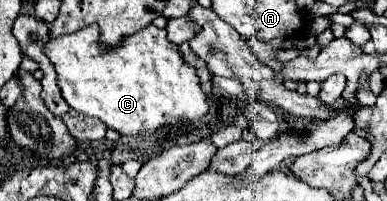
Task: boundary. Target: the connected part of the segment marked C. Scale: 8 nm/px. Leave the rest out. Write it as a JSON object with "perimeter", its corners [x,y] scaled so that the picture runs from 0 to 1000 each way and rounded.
{"perimeter":[[[227,124],[202,164],[129,194],[119,274],[150,353],[150,433],[160,443],[160,483],[171,493],[171,512],[191,552],[258,592],[264,612],[274,612],[274,632],[305,652],[310,672],[346,682],[362,662],[398,662],[444,632],[455,602],[501,612],[532,582],[543,552],[537,483],[517,433],[517,383],[506,343],[475,313],[460,234],[439,224],[439,204],[429,194],[429,154],[398,124],[382,124],[362,164],[326,184],[326,204],[305,244],[264,244],[253,224],[253,134]]]}

